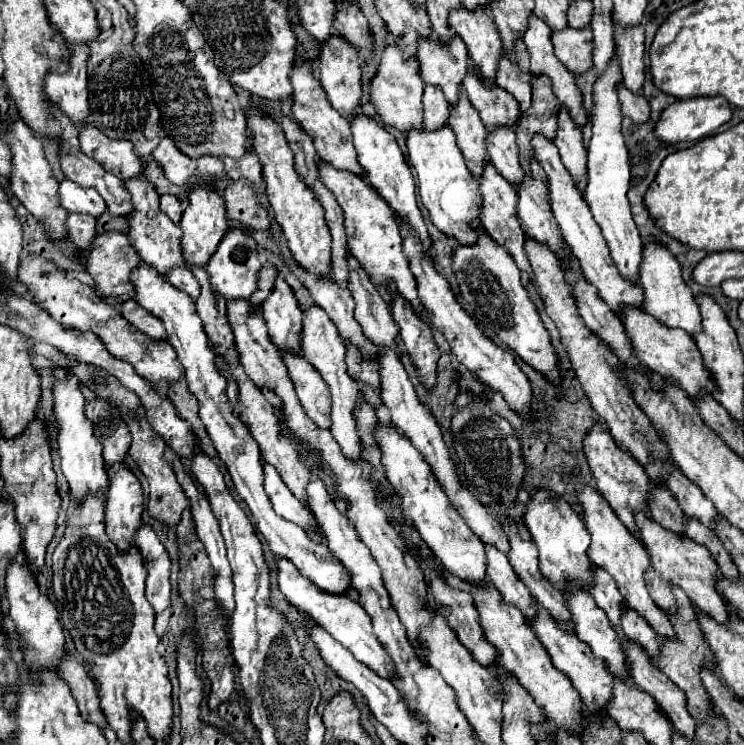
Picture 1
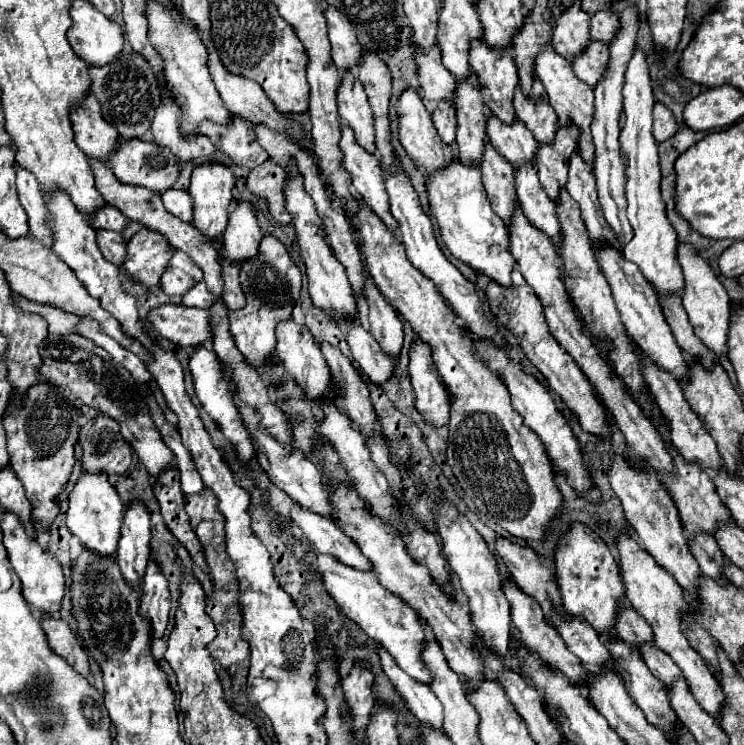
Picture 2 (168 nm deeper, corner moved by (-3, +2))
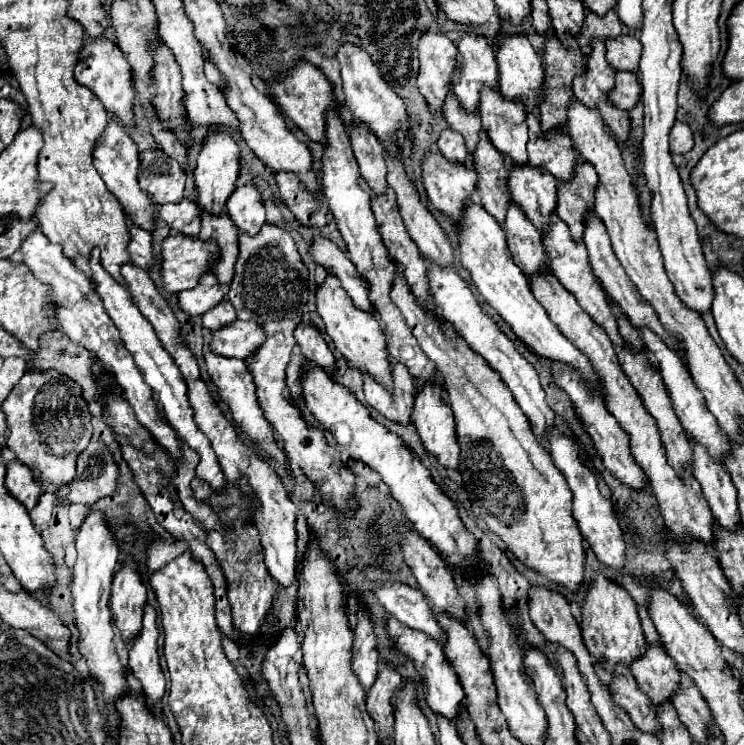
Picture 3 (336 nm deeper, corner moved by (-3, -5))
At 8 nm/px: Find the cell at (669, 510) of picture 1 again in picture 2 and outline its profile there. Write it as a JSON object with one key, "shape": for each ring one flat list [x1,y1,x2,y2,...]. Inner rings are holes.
{"shape":[[703,531,695,533,695,537,689,537,689,547,691,547,691,553,697,559,703,575,713,577,713,579,723,577,723,571,721,571,723,553,711,535,707,535]]}

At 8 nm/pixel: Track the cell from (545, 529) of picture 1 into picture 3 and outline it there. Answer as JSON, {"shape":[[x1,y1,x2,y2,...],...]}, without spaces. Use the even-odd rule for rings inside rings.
{"shape":[[597,576,597,580,585,592,585,604,581,610,581,630,591,656,595,656,597,662,611,674,615,672,617,664,631,666,647,650,637,604,621,586,607,580,605,576]]}

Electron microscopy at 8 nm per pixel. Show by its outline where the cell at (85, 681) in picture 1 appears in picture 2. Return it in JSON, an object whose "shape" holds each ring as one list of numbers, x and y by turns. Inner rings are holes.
{"shape":[[41,617,43,619,43,631,47,633,51,649,61,655,77,673,81,673,85,679,91,677,89,669,89,657,85,649,81,647,81,641,77,639,77,633,71,631,71,627,61,617]]}

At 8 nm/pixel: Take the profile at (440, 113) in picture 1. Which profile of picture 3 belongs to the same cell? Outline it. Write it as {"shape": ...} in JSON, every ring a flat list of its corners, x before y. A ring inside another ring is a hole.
{"shape":[[447,128,441,132,441,138,437,142,439,146,439,152,449,160,449,162,455,162,455,164,465,164,467,160,467,148,465,148,465,140,459,132]]}

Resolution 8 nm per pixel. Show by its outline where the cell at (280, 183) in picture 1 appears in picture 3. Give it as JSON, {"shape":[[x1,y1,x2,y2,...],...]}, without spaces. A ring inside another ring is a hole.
{"shape":[[331,274,317,290,317,310,325,322,325,332,333,338,335,348,345,356,347,366,369,374,375,382,383,384,383,388,387,388,387,392,393,392,393,376,391,376,387,340,385,340,379,320,373,318,369,312,359,310,353,304,353,300,349,298,349,294,341,288,339,280]]}

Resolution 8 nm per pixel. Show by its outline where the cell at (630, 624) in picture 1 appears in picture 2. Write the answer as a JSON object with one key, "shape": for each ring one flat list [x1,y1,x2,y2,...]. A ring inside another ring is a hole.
{"shape":[[643,643,641,645,641,657,643,657,645,665,649,667,649,671,657,679,661,679,667,687,671,687,671,683,675,679,683,677,679,667,673,663,673,659,665,651,661,651,657,645,653,645,653,643]]}

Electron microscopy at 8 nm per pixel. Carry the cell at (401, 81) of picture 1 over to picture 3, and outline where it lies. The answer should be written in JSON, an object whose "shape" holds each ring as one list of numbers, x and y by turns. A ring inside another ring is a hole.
{"shape":[[429,154,423,164,423,184,431,204,459,224,465,202,477,190,477,172,463,164,451,164,441,154]]}

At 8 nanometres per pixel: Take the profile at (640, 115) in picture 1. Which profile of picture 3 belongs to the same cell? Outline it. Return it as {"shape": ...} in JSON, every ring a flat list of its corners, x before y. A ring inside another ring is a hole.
{"shape":[[675,122,671,136,669,136,669,146,671,146,671,154,685,154,693,148,693,132,687,124,683,122]]}

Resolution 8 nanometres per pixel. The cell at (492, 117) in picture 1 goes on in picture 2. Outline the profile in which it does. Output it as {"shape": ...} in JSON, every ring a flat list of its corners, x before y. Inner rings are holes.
{"shape":[[487,115,487,139,511,161,511,165,521,165,535,157,535,145,539,145,533,133,517,117,511,123,499,121,495,115]]}

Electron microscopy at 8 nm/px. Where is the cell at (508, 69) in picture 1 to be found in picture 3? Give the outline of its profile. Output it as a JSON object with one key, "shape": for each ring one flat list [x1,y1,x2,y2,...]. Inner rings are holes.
{"shape":[[535,114,527,116,529,124,529,164,535,168,543,168,545,172,553,174,559,182,571,180,577,164,577,154,573,150,573,142,569,134,555,130,555,132,543,132,541,122]]}

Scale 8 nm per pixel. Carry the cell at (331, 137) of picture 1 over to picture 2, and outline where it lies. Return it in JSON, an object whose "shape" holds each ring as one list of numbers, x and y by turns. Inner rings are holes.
{"shape":[[341,125,339,149,343,153,341,165,351,175,351,187,363,197,363,201,385,221,389,229,397,229,397,221,391,219,387,209,387,193,383,193,383,179,379,177,379,157,367,153,355,139,351,127]]}

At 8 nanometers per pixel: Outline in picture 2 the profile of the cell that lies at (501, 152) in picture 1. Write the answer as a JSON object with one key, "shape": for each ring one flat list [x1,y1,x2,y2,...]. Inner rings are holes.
{"shape":[[529,161,515,167,515,189,527,219,535,227,543,229,543,233,547,233,555,243,555,237,559,237,559,225,555,225,555,205,539,185,535,167]]}

